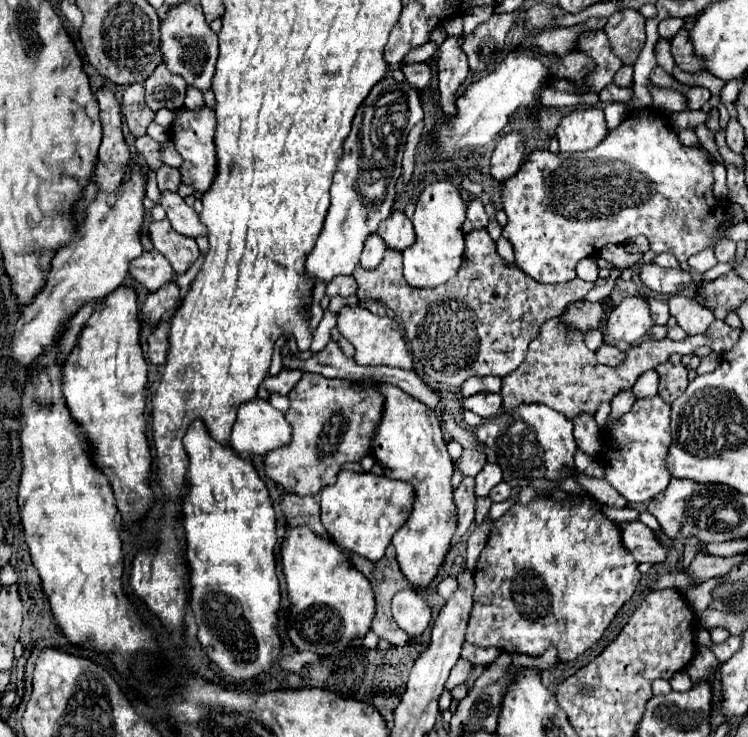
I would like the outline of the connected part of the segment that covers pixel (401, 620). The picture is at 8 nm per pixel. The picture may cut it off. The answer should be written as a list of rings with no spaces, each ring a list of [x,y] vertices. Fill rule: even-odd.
[[[400,590],[392,598],[392,614],[396,624],[412,638],[420,636],[430,624],[430,608],[414,590]]]

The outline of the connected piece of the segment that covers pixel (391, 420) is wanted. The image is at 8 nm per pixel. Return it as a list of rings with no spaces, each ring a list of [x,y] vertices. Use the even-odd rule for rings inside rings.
[[[382,384],[384,392],[384,416],[372,442],[372,454],[382,464],[384,476],[410,482],[416,488],[414,510],[404,526],[394,534],[392,544],[396,548],[396,560],[414,588],[426,588],[438,574],[448,554],[452,536],[456,532],[456,504],[454,488],[450,484],[454,462],[446,450],[446,440],[432,408],[402,392],[396,386]]]

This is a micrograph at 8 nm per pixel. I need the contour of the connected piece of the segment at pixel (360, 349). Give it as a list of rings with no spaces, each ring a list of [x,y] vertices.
[[[346,304],[338,310],[338,326],[336,328],[356,348],[354,360],[358,364],[362,364],[362,366],[384,364],[384,366],[396,366],[396,368],[406,368],[406,370],[414,368],[412,358],[406,348],[406,342],[400,336],[396,318],[392,318],[392,316],[382,318],[382,316],[372,314],[368,308],[360,306],[360,304]]]

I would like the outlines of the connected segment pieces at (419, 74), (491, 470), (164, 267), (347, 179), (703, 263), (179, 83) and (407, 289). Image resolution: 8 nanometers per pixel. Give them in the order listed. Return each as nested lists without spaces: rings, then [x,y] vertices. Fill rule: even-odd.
[[[426,62],[408,64],[408,66],[402,68],[402,72],[404,72],[406,80],[408,80],[412,86],[416,86],[416,88],[426,88],[428,82],[432,80],[432,68],[430,68],[430,64],[426,64]]]
[[[486,464],[482,468],[482,472],[476,476],[476,498],[486,498],[490,488],[494,488],[496,484],[502,482],[502,472],[500,472],[500,466],[498,464]]]
[[[150,250],[150,252],[144,252],[144,256],[138,256],[136,260],[132,260],[130,276],[138,284],[142,284],[150,292],[154,292],[162,284],[172,280],[172,266],[160,252]]]
[[[382,78],[360,104],[352,120],[350,136],[342,146],[342,156],[330,188],[332,204],[322,234],[306,260],[306,270],[316,276],[316,280],[328,284],[338,274],[352,274],[360,264],[364,240],[376,232],[378,224],[392,212],[392,202],[396,198],[394,186],[402,172],[402,150],[408,132],[422,118],[424,110],[418,90],[396,84],[392,78]]]
[[[704,250],[704,252],[698,252],[696,256],[692,256],[690,260],[688,260],[688,264],[696,270],[696,272],[706,272],[706,270],[710,270],[712,266],[716,266],[716,256],[710,256],[710,250]]]
[[[158,64],[152,76],[144,82],[146,92],[146,104],[154,112],[160,108],[176,110],[184,106],[184,94],[186,94],[186,82],[182,76],[170,74],[164,64]]]
[[[480,228],[478,232],[468,232],[466,238],[466,260],[464,266],[458,270],[458,274],[448,280],[446,284],[438,288],[412,288],[402,276],[402,254],[392,252],[392,248],[386,248],[384,260],[374,268],[356,268],[352,274],[358,282],[358,300],[360,302],[382,302],[384,306],[388,304],[390,310],[396,312],[396,316],[402,320],[406,336],[408,336],[408,346],[412,352],[412,358],[424,368],[428,378],[442,386],[460,386],[464,380],[472,376],[508,376],[512,370],[516,370],[528,350],[528,344],[538,336],[540,326],[554,316],[564,314],[568,304],[584,298],[596,284],[594,282],[584,282],[580,278],[574,278],[566,284],[540,284],[532,278],[528,278],[520,268],[508,266],[504,258],[496,252],[494,240],[490,238],[486,228]]]

